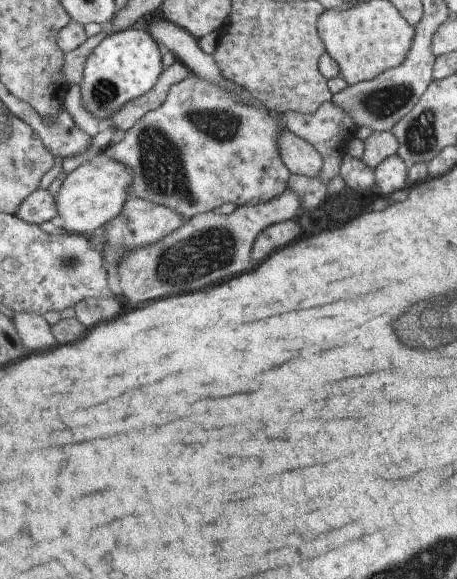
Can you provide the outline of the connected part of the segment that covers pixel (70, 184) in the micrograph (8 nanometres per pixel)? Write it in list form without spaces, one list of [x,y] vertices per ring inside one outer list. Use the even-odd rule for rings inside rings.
[[[103,150],[66,177],[57,196],[61,232],[95,237],[110,220],[118,217],[131,197],[135,173]]]

